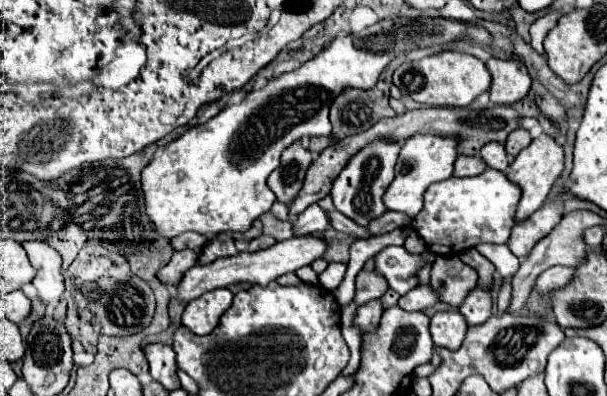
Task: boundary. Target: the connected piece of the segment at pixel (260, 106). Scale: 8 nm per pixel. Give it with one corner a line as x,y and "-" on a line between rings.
398,17
392,21
378,21
372,27
362,29
360,33
350,33
342,39
334,39
328,49
318,53
296,71
284,73
278,79
270,79
262,89
250,91
238,105
228,105
208,123
188,129
180,139
168,143
162,153
152,159
152,163
142,171
146,215
154,223
156,233
164,235
164,239
174,239
186,231
196,231
200,235
248,231
260,215
270,211
276,199
276,195
268,189
266,179
280,165
280,153
302,135
330,135
332,125
328,121
328,109
334,97
344,87
370,89
376,85
378,75
394,59
394,55
418,47
446,49
450,41
460,37
470,37
480,45
490,45
490,35
482,27
472,27
444,17

